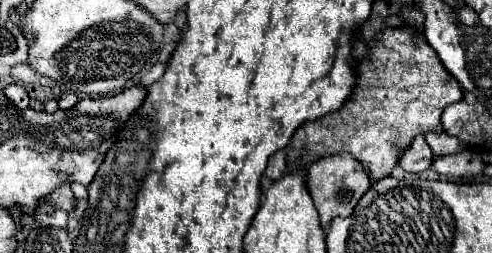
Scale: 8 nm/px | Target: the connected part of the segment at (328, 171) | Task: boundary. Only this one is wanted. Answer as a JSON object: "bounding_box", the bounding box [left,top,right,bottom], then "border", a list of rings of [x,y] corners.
{"bounding_box":[307,154,373,226],"border":[[[335,154],[331,158],[321,158],[307,168],[307,188],[311,192],[323,226],[327,226],[335,216],[349,216],[353,212],[353,206],[371,186],[373,178],[369,176],[367,168],[363,168],[361,162],[351,154]]]}

